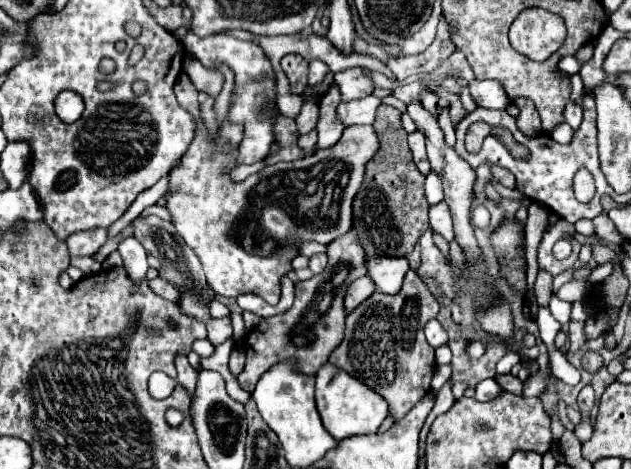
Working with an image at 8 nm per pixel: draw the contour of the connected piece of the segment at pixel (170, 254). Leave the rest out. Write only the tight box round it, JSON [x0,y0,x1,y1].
[134,216,232,346]

